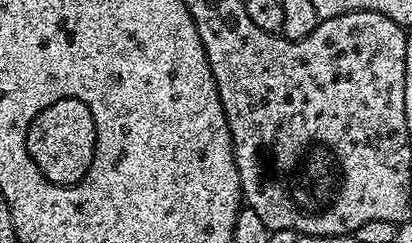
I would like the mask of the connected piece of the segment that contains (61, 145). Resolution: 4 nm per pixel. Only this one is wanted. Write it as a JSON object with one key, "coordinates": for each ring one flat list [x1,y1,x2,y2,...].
{"coordinates":[[77,98,52,102,27,127,26,143,31,159,52,184,67,187,80,183,89,171,96,148,96,126,90,107]]}

